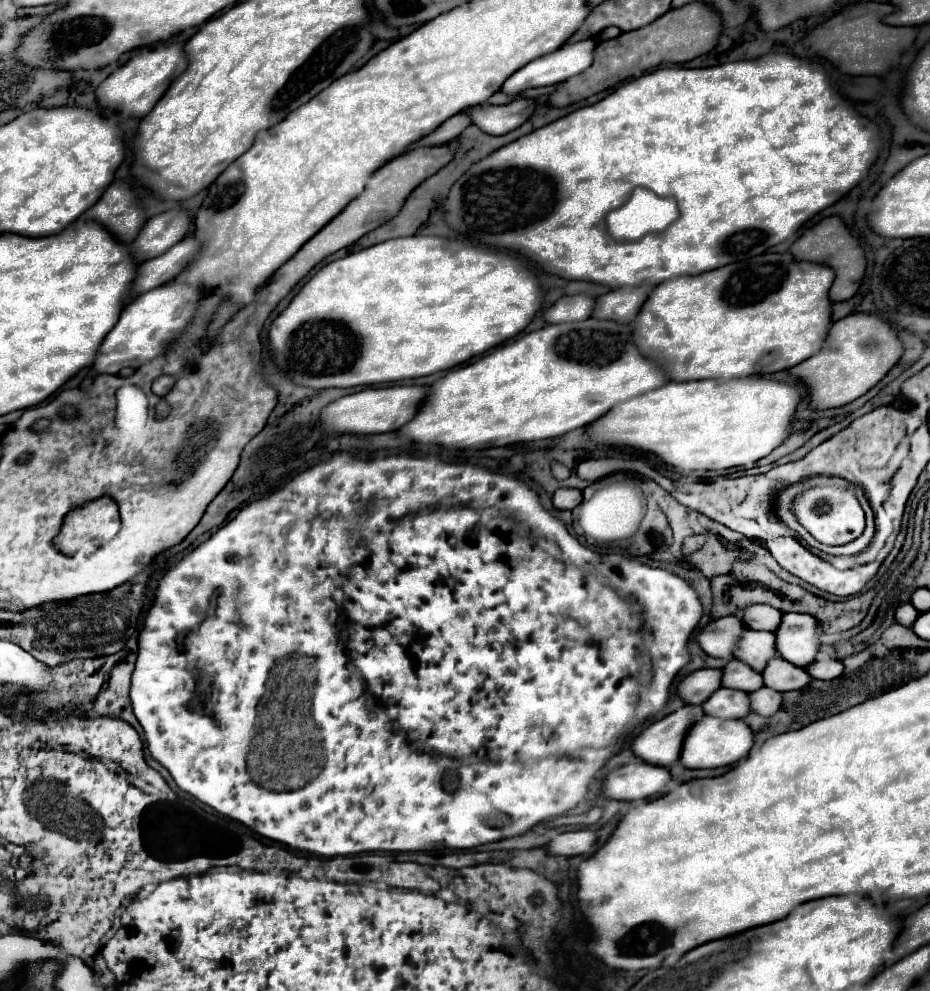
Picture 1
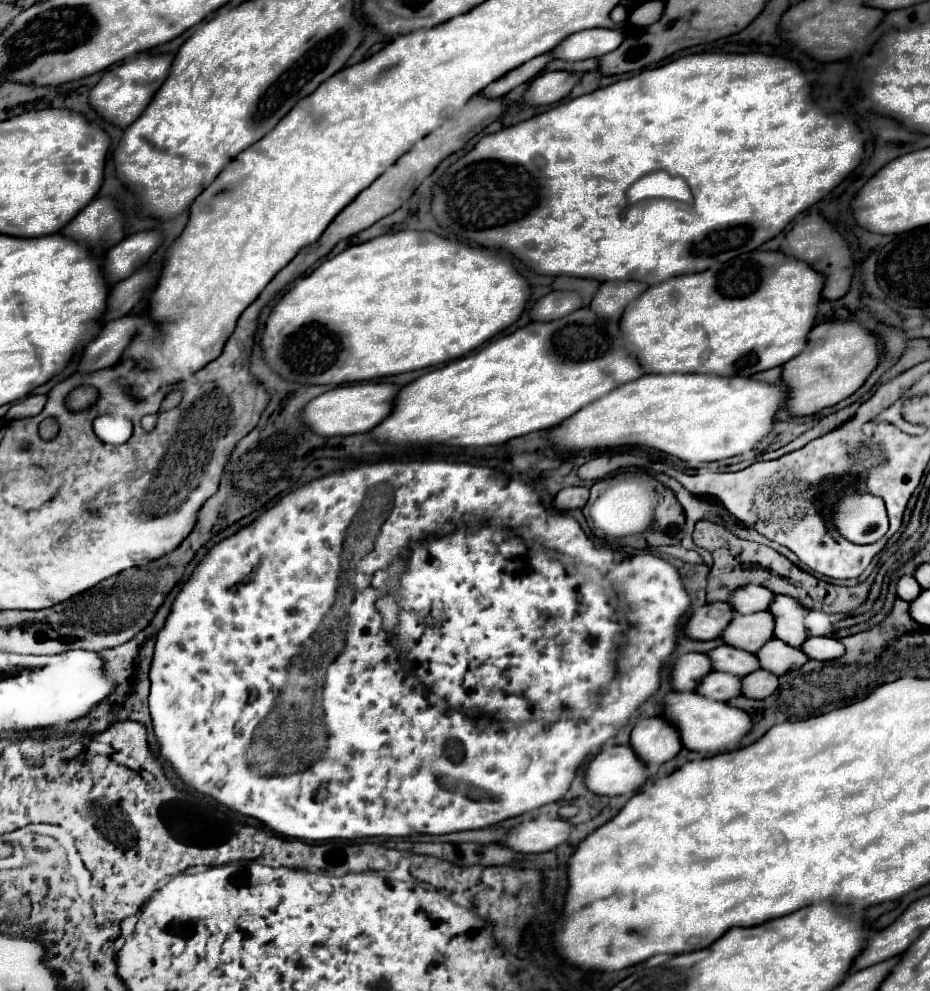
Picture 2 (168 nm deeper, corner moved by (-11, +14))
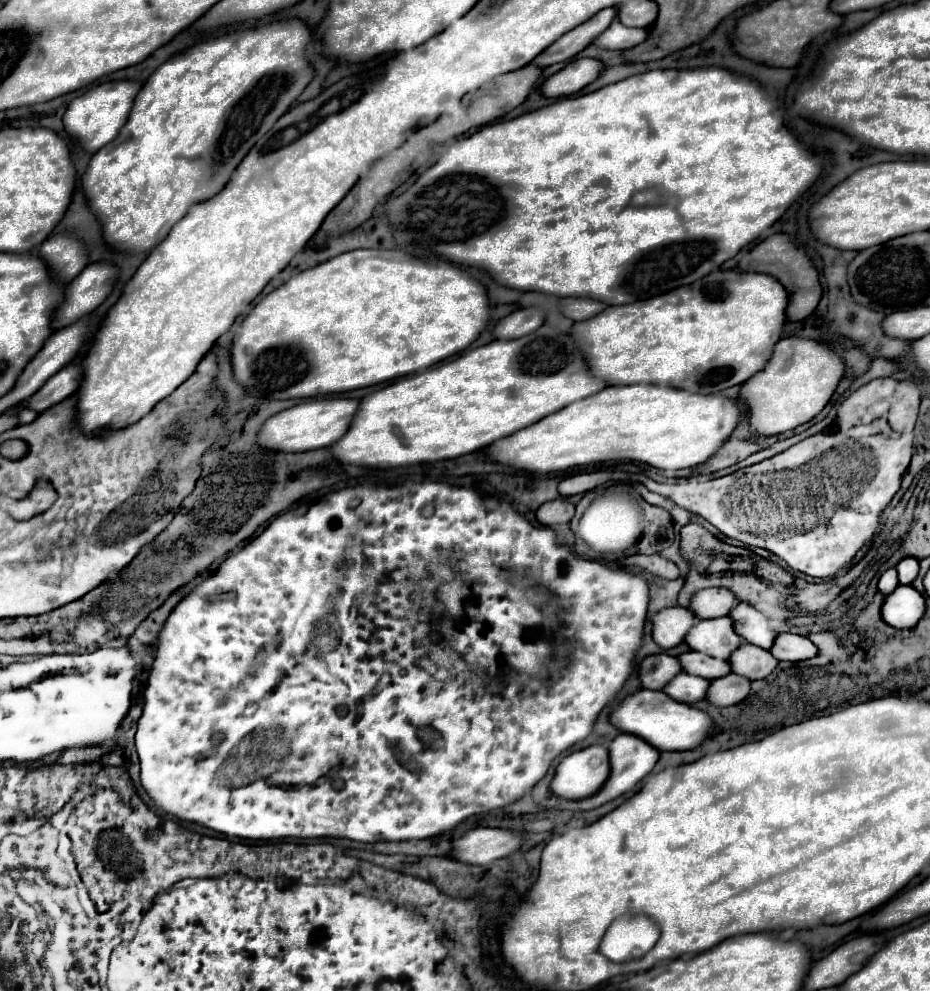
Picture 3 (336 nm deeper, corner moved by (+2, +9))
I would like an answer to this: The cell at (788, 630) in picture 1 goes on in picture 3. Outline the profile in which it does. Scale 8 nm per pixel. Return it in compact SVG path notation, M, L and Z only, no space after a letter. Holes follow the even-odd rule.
M738 603L736 607L732 607L728 617L734 619L734 631L738 631L744 641L762 649L772 647L776 633L768 627L768 619L764 613L756 611L748 603Z

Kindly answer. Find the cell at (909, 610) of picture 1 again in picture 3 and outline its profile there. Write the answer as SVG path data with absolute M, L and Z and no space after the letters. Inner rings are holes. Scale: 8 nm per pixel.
M886 569L878 581L878 591L882 595L890 595L898 587L898 575L896 569Z

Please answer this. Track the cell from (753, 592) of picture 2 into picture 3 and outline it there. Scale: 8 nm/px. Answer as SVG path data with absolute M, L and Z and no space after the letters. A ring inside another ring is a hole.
M708 587L692 595L690 611L694 611L698 619L714 619L714 617L728 615L736 603L738 603L736 597L728 589Z

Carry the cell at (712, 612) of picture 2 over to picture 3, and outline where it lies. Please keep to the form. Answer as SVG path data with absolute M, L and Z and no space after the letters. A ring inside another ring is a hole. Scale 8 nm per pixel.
M670 607L662 609L652 617L652 639L658 647L670 649L684 641L690 627L696 623L696 617L690 609Z

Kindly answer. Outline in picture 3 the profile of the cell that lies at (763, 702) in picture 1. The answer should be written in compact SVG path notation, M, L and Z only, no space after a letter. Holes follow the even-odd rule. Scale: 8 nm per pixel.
M730 673L726 677L710 681L706 699L714 707L728 707L746 699L748 693L750 693L750 681L746 677Z

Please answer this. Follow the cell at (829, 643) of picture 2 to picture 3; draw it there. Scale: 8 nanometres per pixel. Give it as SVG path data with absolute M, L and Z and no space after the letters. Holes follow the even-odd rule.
M780 633L776 635L770 653L780 659L780 661L804 661L816 655L816 645L802 637L802 635L792 635L792 633Z

